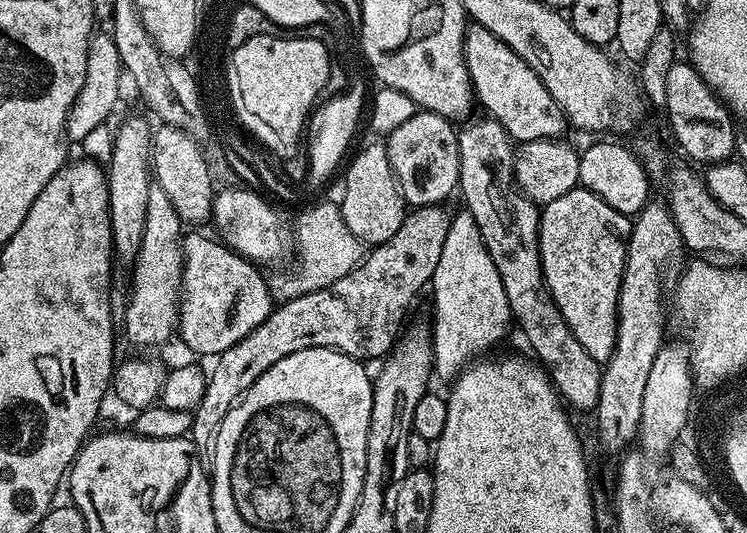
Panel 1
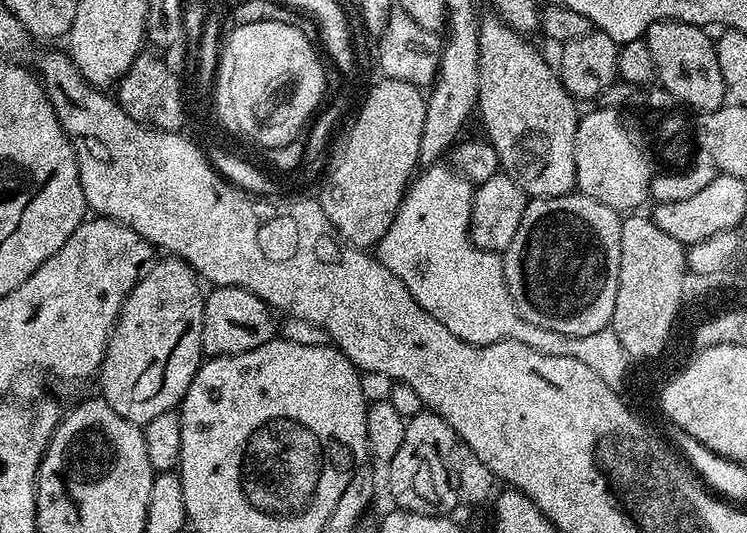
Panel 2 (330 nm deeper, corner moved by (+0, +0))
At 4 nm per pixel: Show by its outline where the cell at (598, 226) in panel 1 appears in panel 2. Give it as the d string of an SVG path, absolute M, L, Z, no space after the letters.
M571 192L564 196L535 197L529 199L526 214L522 214L522 223L518 226L518 234L514 234L514 242L502 254L506 286L516 303L516 310L526 322L534 326L542 326L546 330L554 330L567 336L585 336L594 334L594 330L609 327L614 314L614 302L618 294L618 270L620 269L620 221L621 213L615 212L610 206L602 206L602 202L592 199L581 192Z

